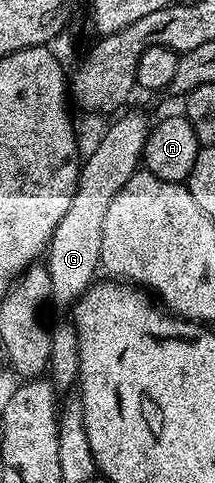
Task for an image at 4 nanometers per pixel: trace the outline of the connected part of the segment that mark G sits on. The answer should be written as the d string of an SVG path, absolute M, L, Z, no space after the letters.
M123 112L115 125L106 129L106 134L98 141L98 146L91 151L82 162L82 170L78 176L78 186L72 195L72 203L68 203L68 211L64 211L64 219L56 223L56 231L52 235L50 244L46 246L44 264L48 271L48 279L52 279L50 301L58 304L60 308L69 310L80 300L89 285L94 284L100 273L102 263L102 240L104 239L104 218L108 215L108 206L112 199L132 179L132 175L139 172L142 152L146 146L146 137L152 128L151 122L146 122L142 113Z

